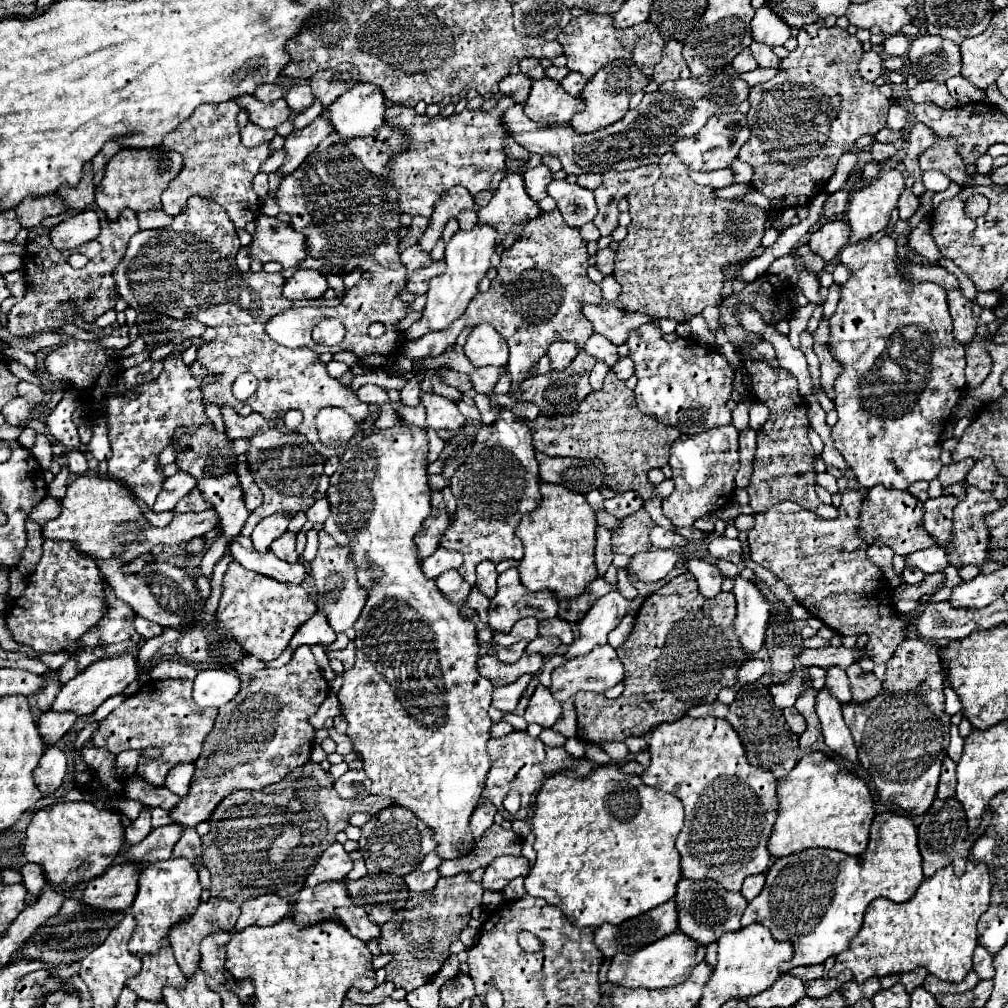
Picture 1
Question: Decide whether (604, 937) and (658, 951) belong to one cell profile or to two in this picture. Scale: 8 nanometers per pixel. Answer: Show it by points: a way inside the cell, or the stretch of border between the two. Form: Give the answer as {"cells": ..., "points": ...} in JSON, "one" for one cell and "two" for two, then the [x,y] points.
{"cells":"two","points":[[611,959],[619,952],[636,952],[657,940],[662,940],[665,936],[676,932],[678,929]]}

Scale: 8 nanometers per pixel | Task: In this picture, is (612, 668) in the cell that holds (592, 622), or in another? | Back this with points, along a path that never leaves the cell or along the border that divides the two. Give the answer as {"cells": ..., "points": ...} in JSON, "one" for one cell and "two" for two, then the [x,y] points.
{"cells":"two","points":[[566,661],[574,660],[579,656],[586,656],[587,654],[589,654],[589,652],[592,652],[596,647],[608,644]]}

